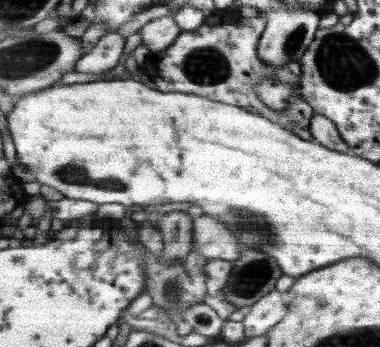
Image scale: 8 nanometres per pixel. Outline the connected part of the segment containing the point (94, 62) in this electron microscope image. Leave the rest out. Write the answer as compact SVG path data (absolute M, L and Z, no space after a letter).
M116 32L104 34L74 65L74 72L100 73L118 65L118 59L125 47L126 37Z

